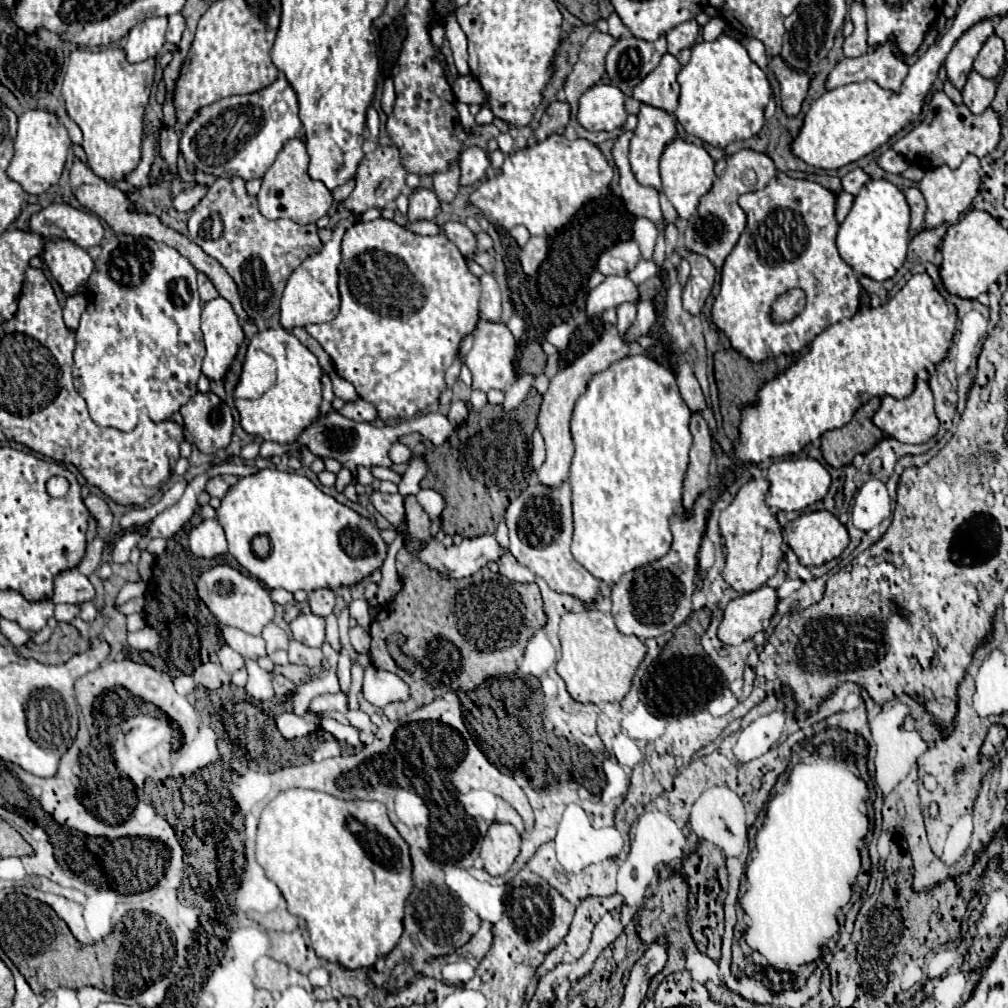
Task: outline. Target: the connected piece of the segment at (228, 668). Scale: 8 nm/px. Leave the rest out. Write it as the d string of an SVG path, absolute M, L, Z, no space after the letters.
M224 645L220 651L218 651L218 657L220 657L220 663L222 663L222 669L226 673L234 673L238 669L244 669L244 657L240 653L236 653L230 645Z

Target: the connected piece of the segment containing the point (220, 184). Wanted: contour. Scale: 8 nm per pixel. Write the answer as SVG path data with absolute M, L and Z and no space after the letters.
M220 177L208 187L202 201L192 209L188 233L190 239L234 279L244 311L250 317L248 321L260 331L266 329L266 321L278 313L288 275L322 247L314 225L298 225L292 219L264 219L256 207L256 197L250 197L244 189L244 181L236 177Z

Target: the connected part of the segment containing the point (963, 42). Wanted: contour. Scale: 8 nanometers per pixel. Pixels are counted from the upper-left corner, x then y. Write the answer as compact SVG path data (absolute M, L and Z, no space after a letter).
M984 19L984 23L976 23L976 27L970 27L958 41L956 47L952 47L952 51L946 57L946 77L948 81L962 91L968 73L972 71L972 63L978 57L982 45L986 43L986 39L994 33L994 21L992 19Z

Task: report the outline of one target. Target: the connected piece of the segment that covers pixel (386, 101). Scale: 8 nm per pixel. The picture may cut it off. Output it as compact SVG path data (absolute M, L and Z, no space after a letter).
M388 77L384 81L384 91L382 91L382 109L384 113L390 113L392 111L392 105L394 105L394 85L392 85L392 79Z

